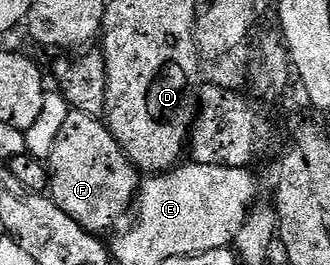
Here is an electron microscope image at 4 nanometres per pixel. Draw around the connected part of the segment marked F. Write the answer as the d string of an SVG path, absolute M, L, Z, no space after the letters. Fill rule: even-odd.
M71 110L68 118L64 118L64 126L60 126L60 134L56 134L56 142L52 146L48 157L48 171L50 173L50 187L48 195L68 218L76 221L80 227L87 228L95 234L103 234L109 228L117 229L126 211L131 211L140 187L140 172L134 167L128 157L122 153L122 147L116 142L109 128L97 116L90 116L86 112Z

